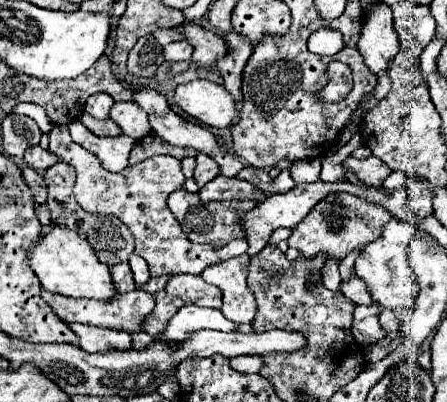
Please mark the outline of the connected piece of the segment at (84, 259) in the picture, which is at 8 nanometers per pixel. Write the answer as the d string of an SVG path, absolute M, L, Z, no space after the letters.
M50 224L50 232L42 234L40 240L32 244L32 248L28 250L28 264L40 278L42 288L48 292L96 300L110 300L116 294L108 266L98 262L92 246L84 238L80 238L80 234L60 224Z

